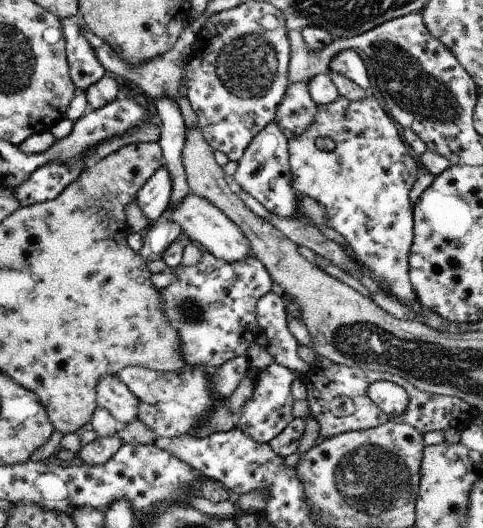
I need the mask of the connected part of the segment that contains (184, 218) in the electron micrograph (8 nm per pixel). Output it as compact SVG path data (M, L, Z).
M190 192L187 197L183 197L179 203L171 205L169 219L173 219L179 227L181 233L186 234L194 244L201 244L203 249L227 263L237 263L247 257L254 255L251 251L251 243L245 237L245 233L229 219L220 209L217 209L213 203L203 197Z

